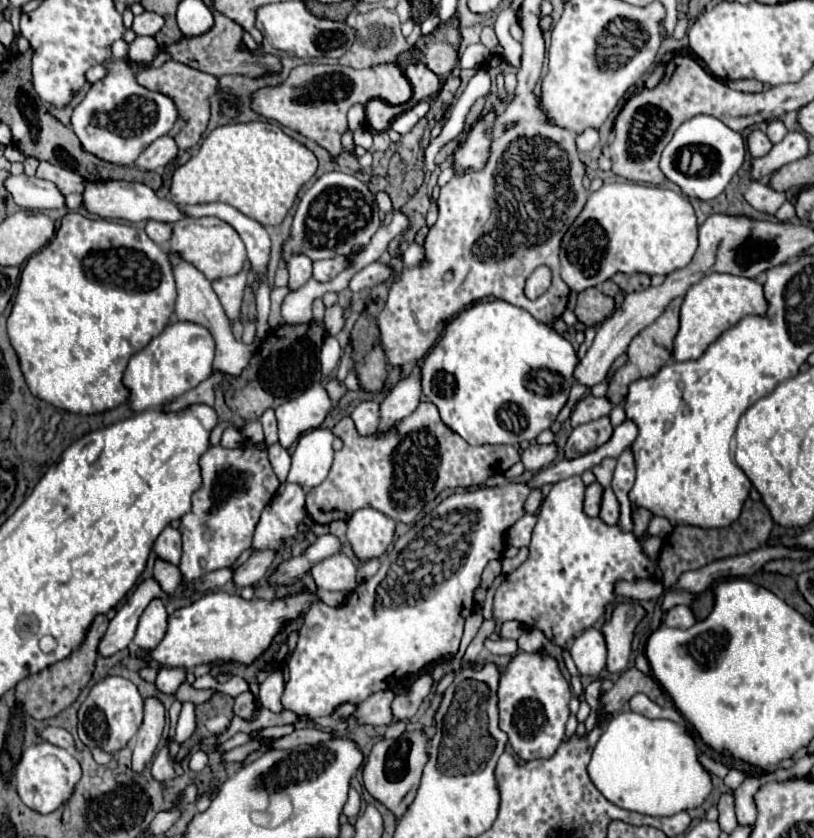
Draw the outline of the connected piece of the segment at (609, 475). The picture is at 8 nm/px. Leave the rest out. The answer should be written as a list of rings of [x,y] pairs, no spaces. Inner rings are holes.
[[[603,459],[599,465],[595,465],[591,471],[595,473],[597,481],[603,485],[603,487],[609,487],[611,485],[611,479],[613,479],[613,471],[615,471],[615,465],[617,465],[617,459]]]

